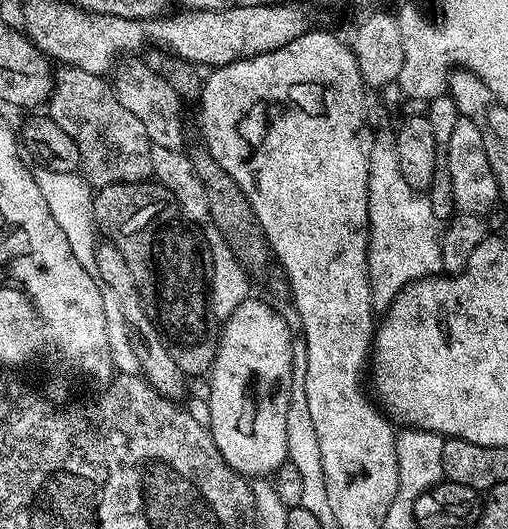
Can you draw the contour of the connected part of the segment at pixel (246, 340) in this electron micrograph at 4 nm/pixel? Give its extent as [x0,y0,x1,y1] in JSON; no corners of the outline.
[207,297,294,479]

